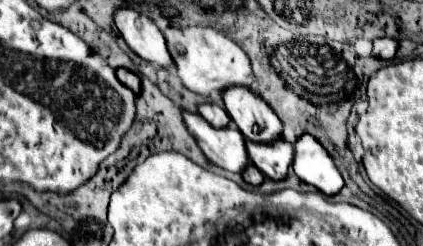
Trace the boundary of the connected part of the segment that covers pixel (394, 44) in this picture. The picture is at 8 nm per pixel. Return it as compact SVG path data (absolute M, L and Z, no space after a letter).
M380 37L374 39L374 55L380 59L392 59L398 51L398 39L394 37Z

